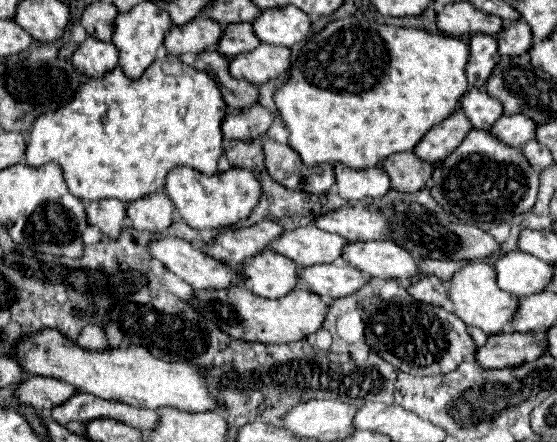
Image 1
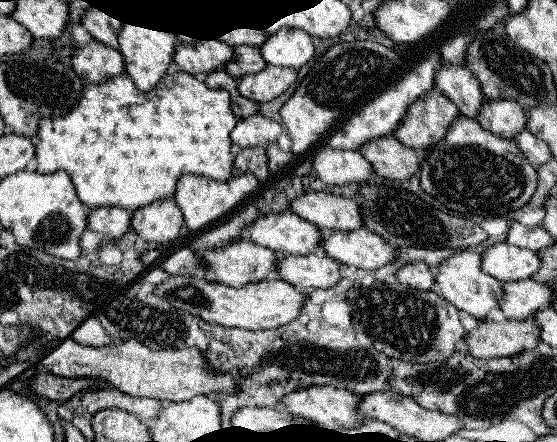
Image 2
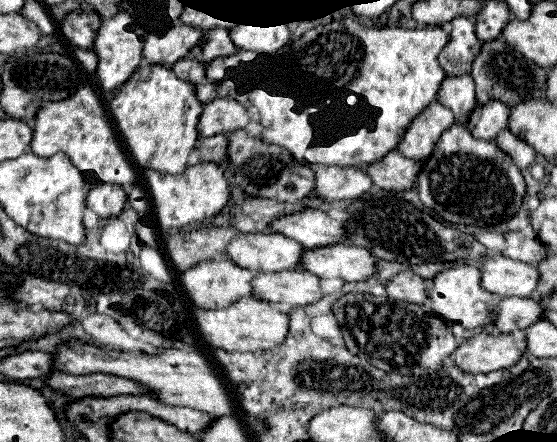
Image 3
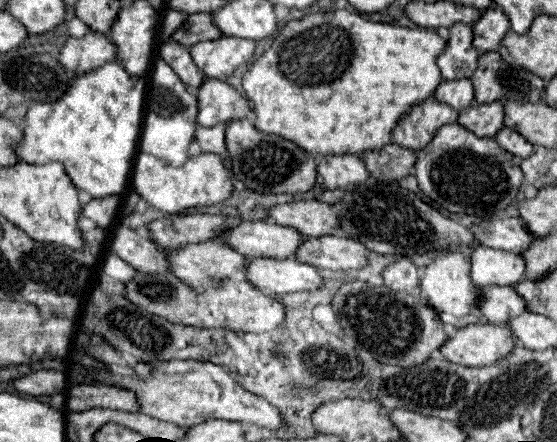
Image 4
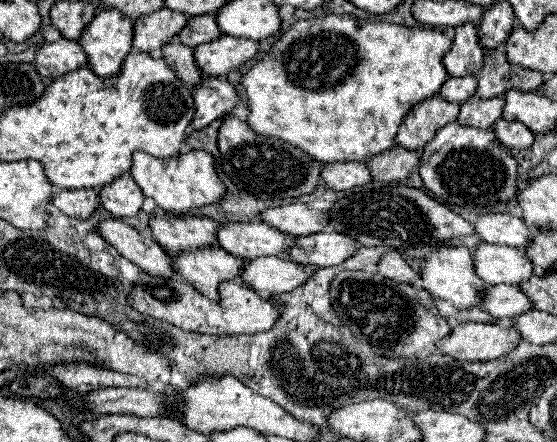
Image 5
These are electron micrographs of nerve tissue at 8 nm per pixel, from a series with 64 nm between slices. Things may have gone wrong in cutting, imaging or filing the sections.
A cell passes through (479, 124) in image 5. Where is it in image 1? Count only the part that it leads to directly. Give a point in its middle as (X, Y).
(515, 130)

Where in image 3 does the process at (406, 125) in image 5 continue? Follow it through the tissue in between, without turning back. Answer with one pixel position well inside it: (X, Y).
(419, 142)

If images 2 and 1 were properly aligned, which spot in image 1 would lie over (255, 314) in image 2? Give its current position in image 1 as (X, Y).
(269, 325)

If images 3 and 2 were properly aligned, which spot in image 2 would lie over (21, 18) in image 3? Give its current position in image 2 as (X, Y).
(7, 17)

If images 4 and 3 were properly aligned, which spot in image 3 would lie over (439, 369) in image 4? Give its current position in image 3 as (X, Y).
(440, 375)

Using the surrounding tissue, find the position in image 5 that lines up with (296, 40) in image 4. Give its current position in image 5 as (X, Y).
(306, 44)

